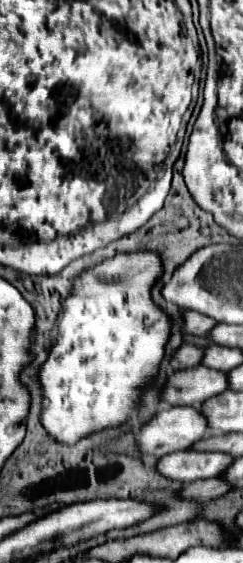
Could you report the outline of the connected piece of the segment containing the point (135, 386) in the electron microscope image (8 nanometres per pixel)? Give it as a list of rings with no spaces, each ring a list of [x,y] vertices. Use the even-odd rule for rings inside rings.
[[[137,250],[119,252],[113,258],[101,260],[73,280],[69,296],[61,300],[57,336],[37,374],[43,398],[47,400],[41,412],[41,424],[51,440],[73,446],[95,432],[119,428],[135,416],[145,388],[153,386],[157,380],[161,360],[165,358],[165,346],[171,338],[171,316],[151,298],[151,288],[159,278],[163,278],[163,258],[151,250]],[[119,340],[151,340],[151,368],[147,368],[147,364],[135,364],[135,360],[123,360],[123,356],[119,356]]]

